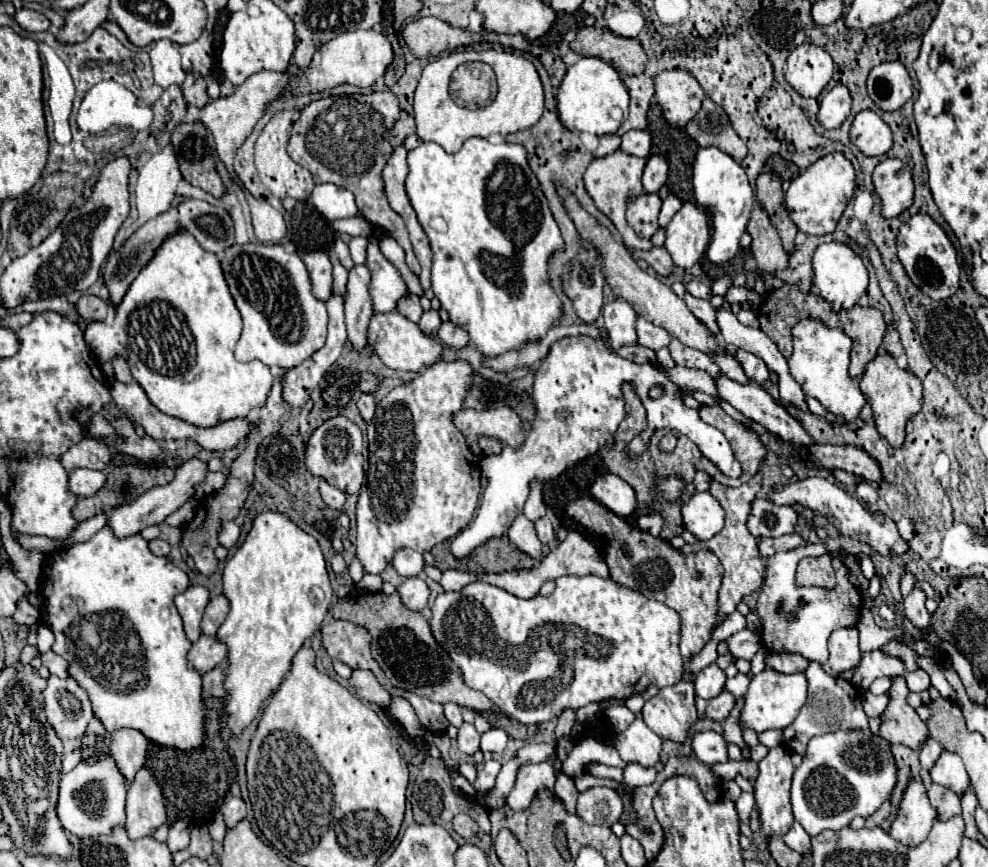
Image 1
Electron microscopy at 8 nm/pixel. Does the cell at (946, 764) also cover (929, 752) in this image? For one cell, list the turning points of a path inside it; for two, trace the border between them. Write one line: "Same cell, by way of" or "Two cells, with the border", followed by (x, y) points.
Two cells, with the border (929, 774), (931, 767), (939, 758), (939, 755), (941, 754), (942, 750)

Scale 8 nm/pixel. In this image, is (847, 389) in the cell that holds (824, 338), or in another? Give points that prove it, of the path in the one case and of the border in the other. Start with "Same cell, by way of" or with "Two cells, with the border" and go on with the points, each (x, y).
Same cell, by way of (837, 370)

